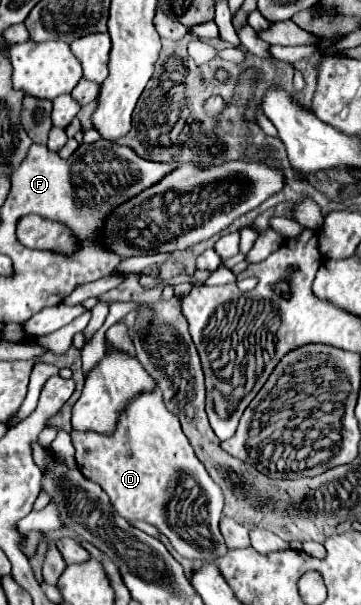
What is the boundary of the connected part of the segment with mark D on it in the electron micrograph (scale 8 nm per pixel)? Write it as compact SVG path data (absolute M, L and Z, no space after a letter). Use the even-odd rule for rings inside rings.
M155 387L153 393L145 393L145 397L137 397L133 405L121 415L121 425L113 437L77 437L71 431L73 445L77 449L77 465L79 471L93 483L97 483L111 499L111 505L117 515L125 519L141 519L151 523L165 535L173 549L185 559L197 559L201 563L217 563L229 549L219 531L219 519L223 509L223 493L219 485L209 477L205 465L197 459L189 439L185 437L179 419L165 409L161 401L161 391Z

